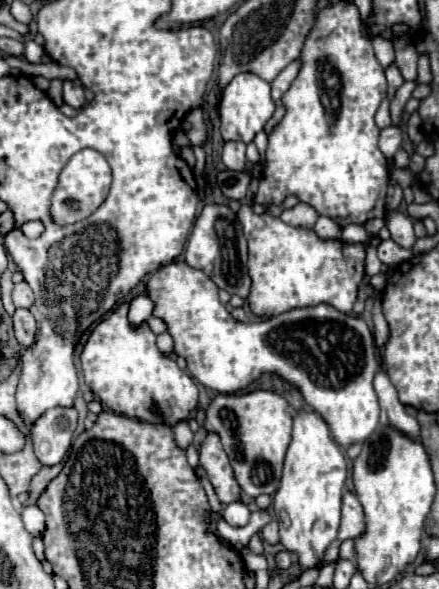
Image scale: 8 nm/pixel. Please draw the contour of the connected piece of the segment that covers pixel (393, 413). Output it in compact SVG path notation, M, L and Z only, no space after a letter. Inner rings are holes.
M385 372L375 376L375 392L381 404L381 424L395 424L399 432L407 432L411 440L419 440L419 422L405 412L405 406L397 398L397 390Z

